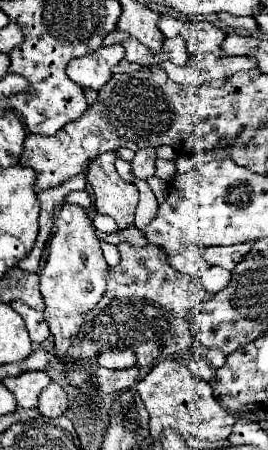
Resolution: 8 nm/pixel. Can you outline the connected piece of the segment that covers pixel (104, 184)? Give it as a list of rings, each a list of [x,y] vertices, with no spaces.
[[[103,153],[89,163],[89,185],[95,195],[95,211],[111,215],[119,229],[133,225],[139,191],[133,183],[123,181],[115,171],[115,153]]]

